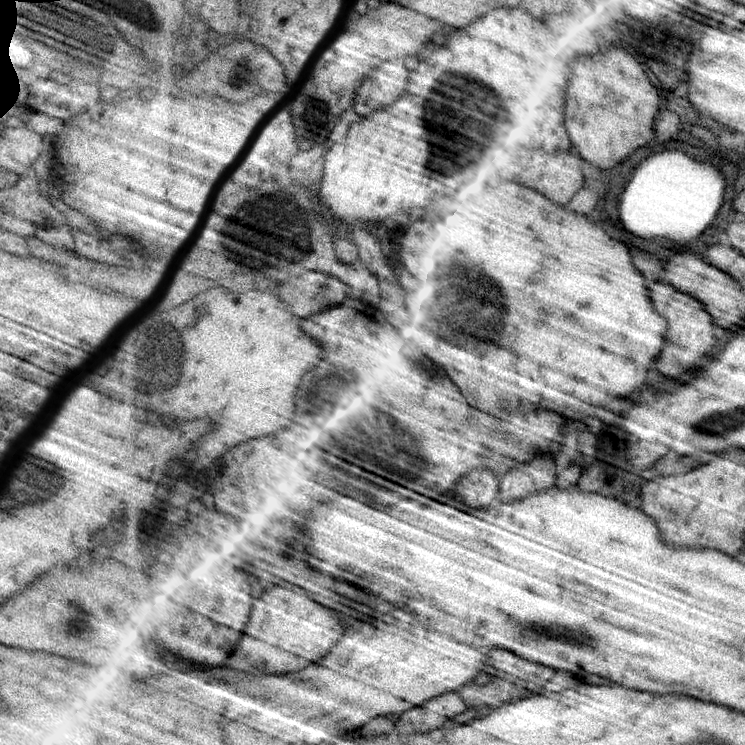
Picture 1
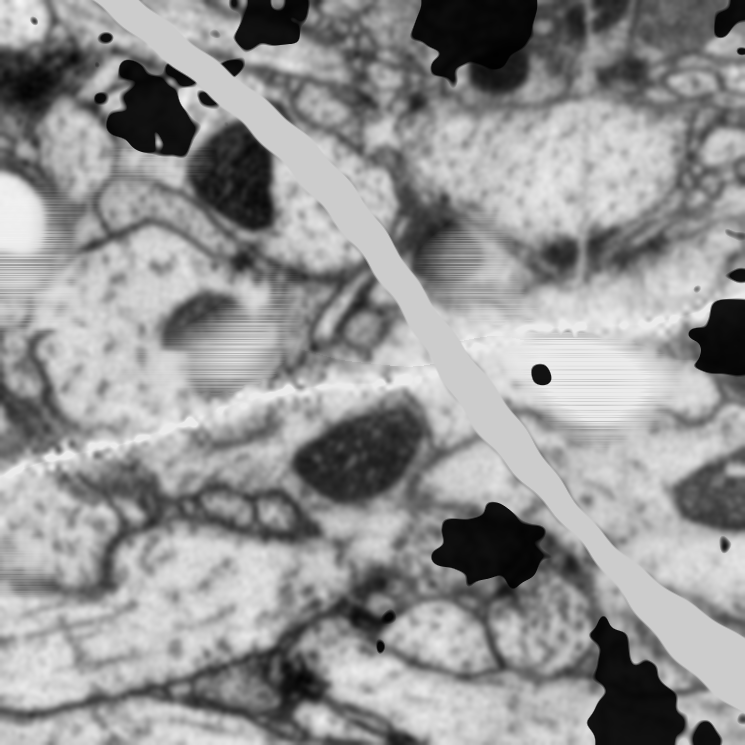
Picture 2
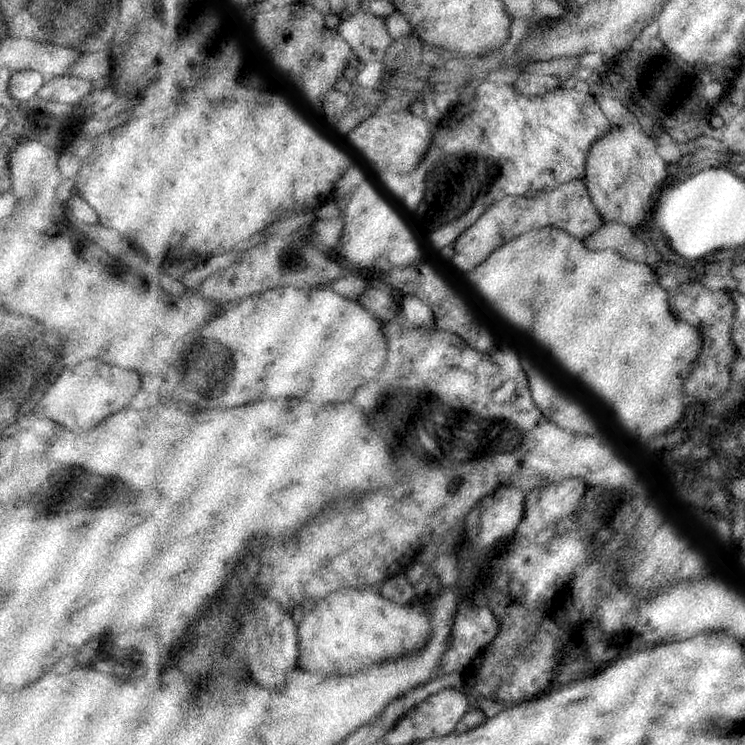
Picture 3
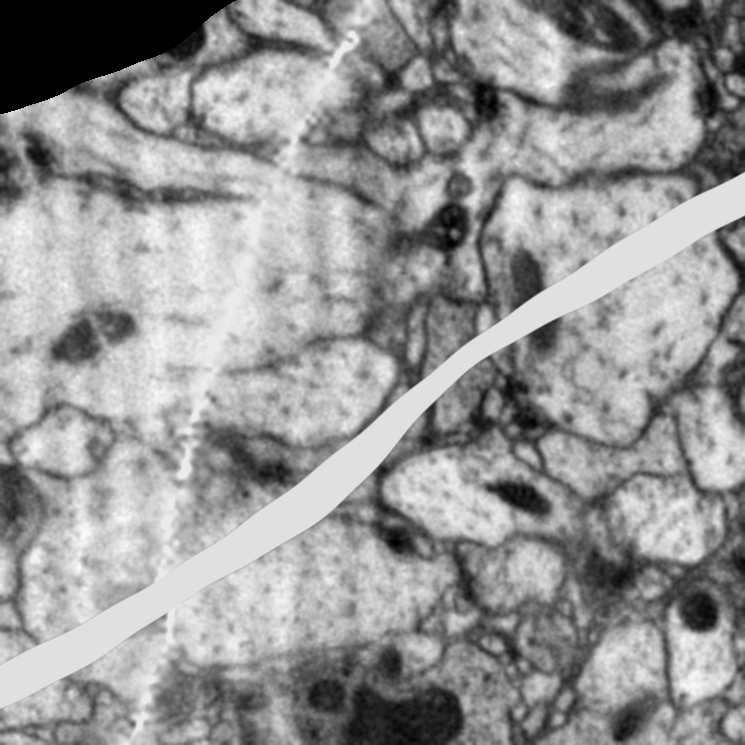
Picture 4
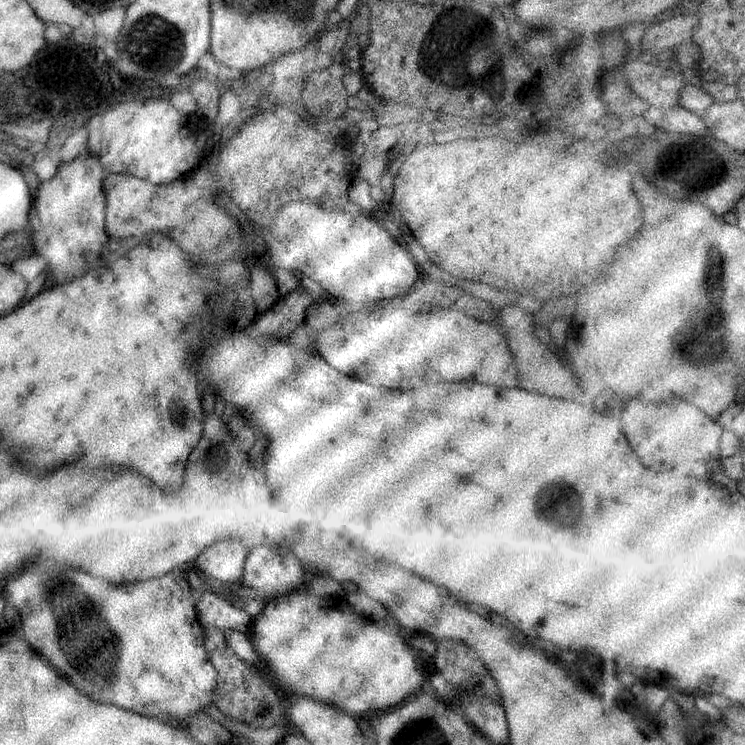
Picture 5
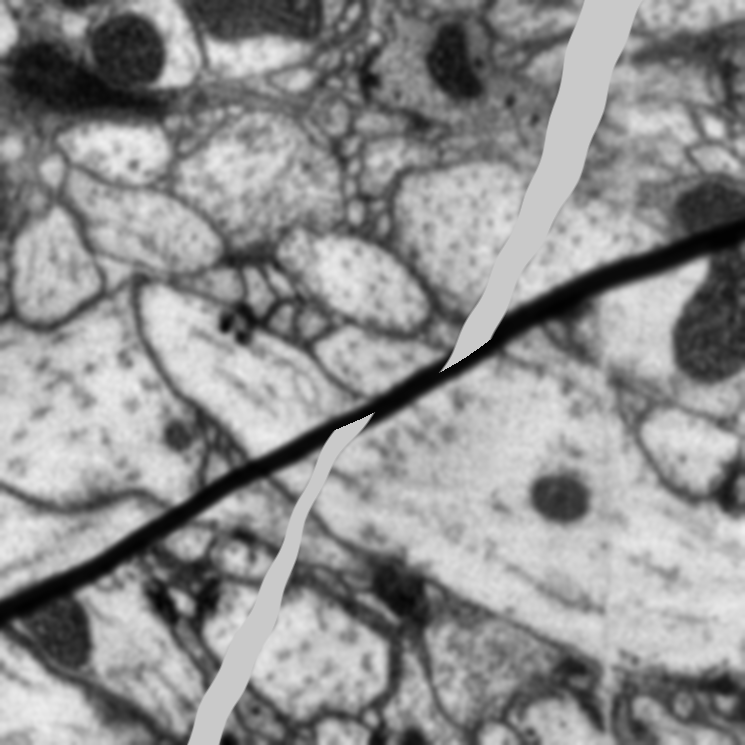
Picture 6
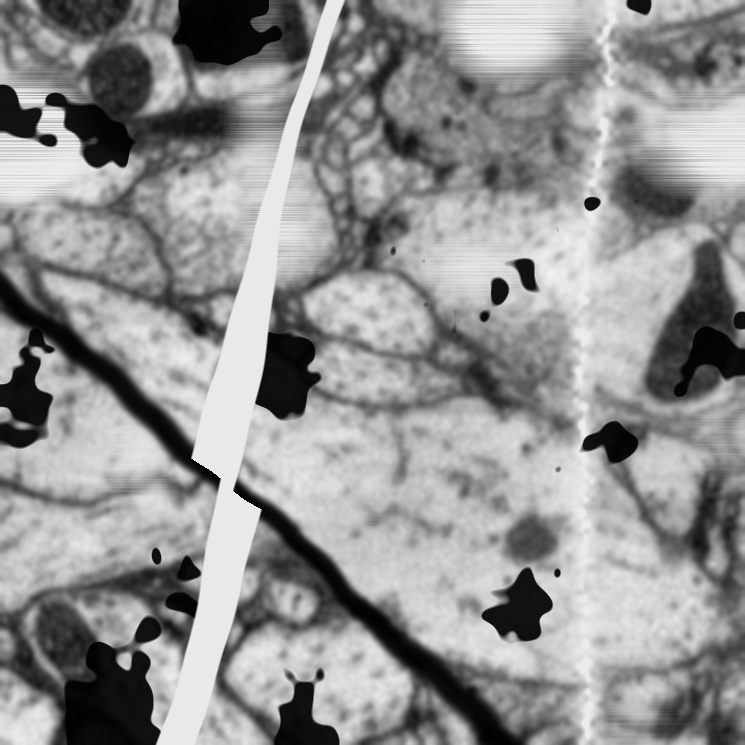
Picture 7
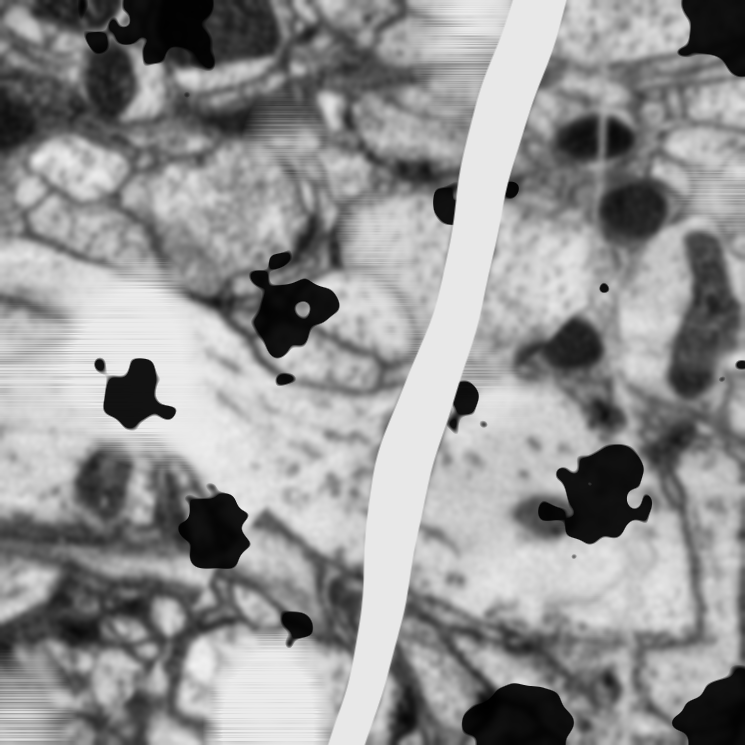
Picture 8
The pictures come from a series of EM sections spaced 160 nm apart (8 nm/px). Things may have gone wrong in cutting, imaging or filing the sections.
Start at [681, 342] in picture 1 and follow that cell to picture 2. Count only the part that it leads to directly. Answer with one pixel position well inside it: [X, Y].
[17, 373]

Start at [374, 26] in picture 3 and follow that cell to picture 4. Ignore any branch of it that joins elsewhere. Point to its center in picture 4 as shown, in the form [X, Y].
[538, 687]

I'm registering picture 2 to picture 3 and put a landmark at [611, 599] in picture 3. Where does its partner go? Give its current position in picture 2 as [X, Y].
[165, 631]

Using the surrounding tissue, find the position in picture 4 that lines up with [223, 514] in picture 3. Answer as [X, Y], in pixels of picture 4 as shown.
[150, 285]

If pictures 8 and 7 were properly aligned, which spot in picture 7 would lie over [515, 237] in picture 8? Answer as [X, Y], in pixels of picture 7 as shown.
[512, 239]

